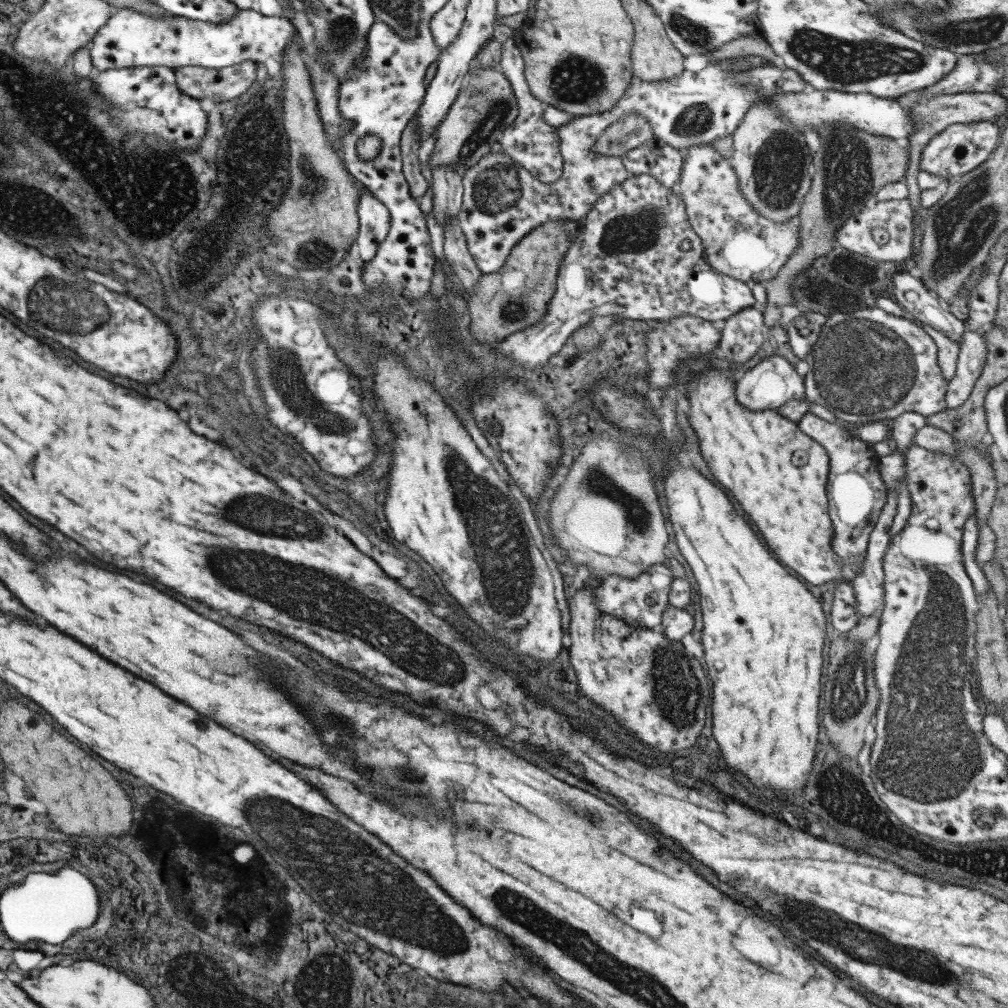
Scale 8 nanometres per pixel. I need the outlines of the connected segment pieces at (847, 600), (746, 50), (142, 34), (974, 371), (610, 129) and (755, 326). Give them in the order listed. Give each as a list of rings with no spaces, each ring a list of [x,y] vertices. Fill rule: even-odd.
[[[837,584],[835,592],[833,592],[833,604],[831,604],[831,626],[835,632],[843,632],[847,634],[849,630],[853,630],[859,622],[857,614],[853,612],[855,600],[851,594],[849,584]]]
[[[753,32],[753,34],[743,34],[731,42],[719,44],[717,50],[705,52],[705,56],[709,58],[709,62],[723,60],[723,58],[755,58],[755,56],[761,56],[765,60],[773,60],[775,52],[761,34]]]
[[[121,8],[117,10],[103,28],[97,30],[93,36],[93,42],[89,44],[91,64],[93,72],[97,70],[109,70],[109,68],[131,68],[131,66],[167,66],[171,70],[179,66],[201,66],[201,68],[227,68],[233,64],[241,64],[245,60],[251,62],[265,62],[265,58],[273,58],[281,62],[283,48],[287,40],[293,36],[293,24],[287,18],[273,18],[273,16],[261,16],[253,10],[237,10],[229,18],[223,18],[221,22],[201,22],[201,20],[189,20],[181,16],[155,16],[147,12],[137,12],[133,8]]]
[[[965,328],[963,340],[959,344],[955,378],[947,382],[949,384],[947,394],[945,394],[947,410],[961,408],[967,402],[967,398],[971,396],[971,390],[975,388],[975,382],[979,380],[983,372],[985,356],[987,356],[987,344],[985,344],[983,332]]]
[[[631,112],[631,114],[621,116],[617,122],[609,124],[603,130],[603,134],[597,138],[593,150],[605,156],[623,158],[627,152],[641,148],[649,142],[655,144],[655,136],[649,122],[641,118],[639,114]]]
[[[751,306],[725,320],[725,328],[721,330],[721,340],[715,350],[719,350],[723,360],[729,364],[741,366],[761,348],[765,334],[765,314]]]

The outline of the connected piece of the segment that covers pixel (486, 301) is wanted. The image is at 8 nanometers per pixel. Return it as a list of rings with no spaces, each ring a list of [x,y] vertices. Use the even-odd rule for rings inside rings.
[[[545,222],[511,248],[505,264],[495,274],[479,278],[475,294],[467,296],[469,330],[475,342],[501,342],[505,336],[537,326],[543,320],[557,288],[559,262],[565,258],[567,244],[559,222]]]

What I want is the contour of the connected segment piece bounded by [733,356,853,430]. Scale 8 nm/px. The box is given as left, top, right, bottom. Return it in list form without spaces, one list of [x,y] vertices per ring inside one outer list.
[[[771,356],[771,358],[765,358],[763,362],[759,362],[757,366],[753,366],[751,370],[747,370],[743,374],[743,378],[737,380],[735,384],[735,394],[733,394],[735,402],[741,404],[745,410],[749,412],[763,412],[763,410],[777,410],[779,406],[783,406],[787,400],[799,400],[799,402],[805,402],[807,404],[807,412],[811,412],[813,416],[819,416],[831,424],[839,424],[841,428],[853,428],[849,426],[845,420],[839,422],[827,408],[815,404],[815,402],[809,402],[805,398],[805,382],[803,378],[799,378],[795,372],[793,372],[793,366],[783,358],[783,356]]]

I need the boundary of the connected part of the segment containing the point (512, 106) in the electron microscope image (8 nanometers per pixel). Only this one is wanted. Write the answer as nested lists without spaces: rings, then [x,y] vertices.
[[[497,68],[469,74],[469,78],[465,78],[463,82],[465,84],[461,86],[457,100],[451,104],[445,120],[437,128],[437,144],[433,152],[429,154],[425,166],[419,162],[421,172],[429,170],[429,174],[433,176],[433,170],[437,170],[439,166],[445,166],[453,170],[457,176],[463,176],[483,156],[493,152],[491,148],[495,148],[497,138],[519,114],[513,92],[511,92],[511,84]]]

